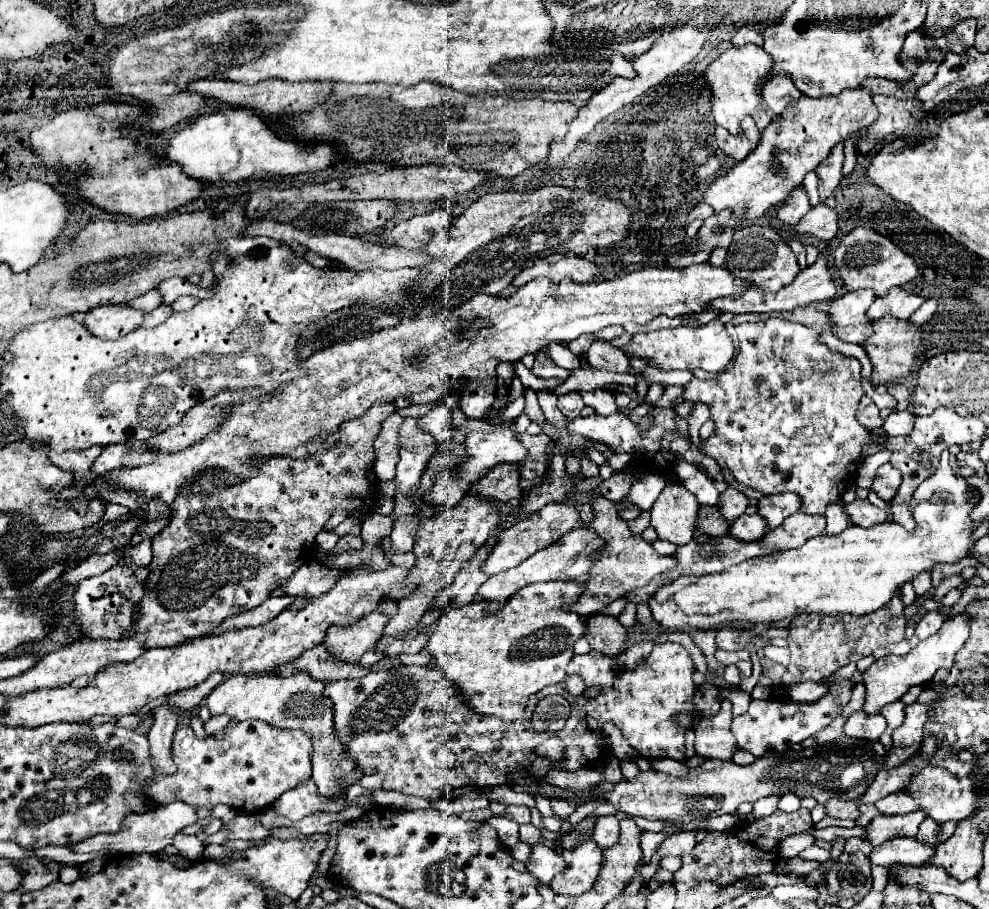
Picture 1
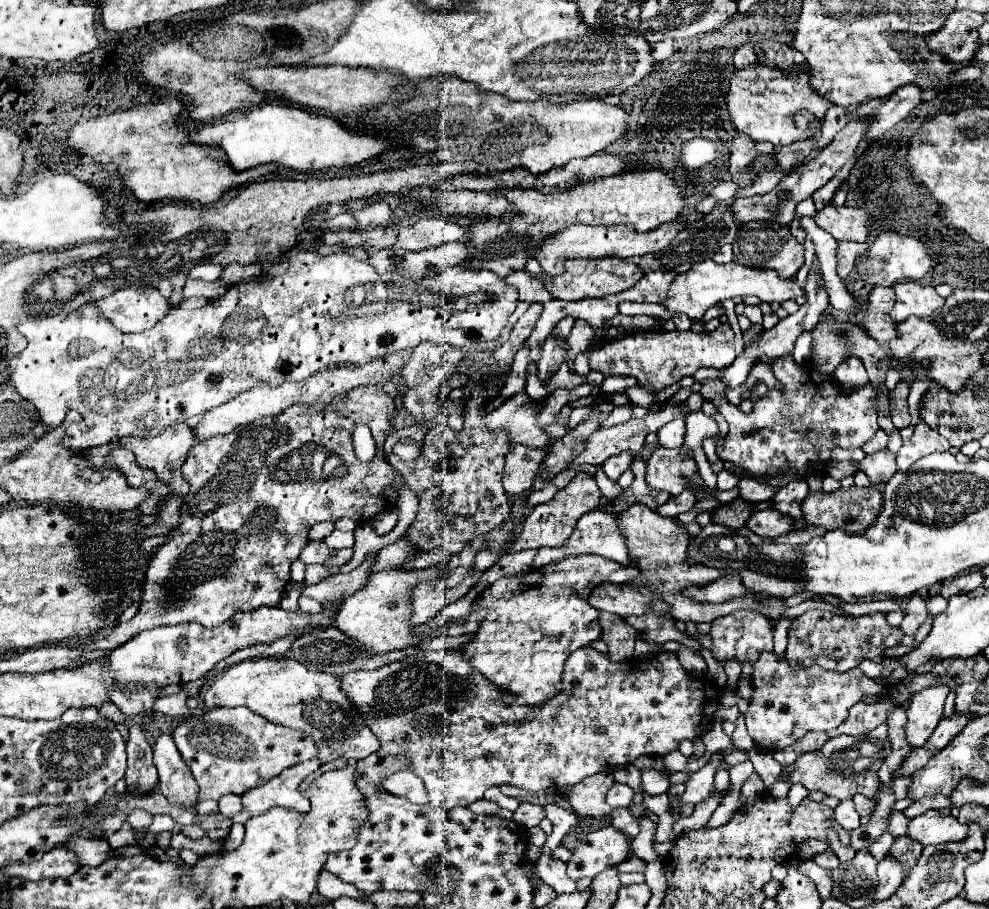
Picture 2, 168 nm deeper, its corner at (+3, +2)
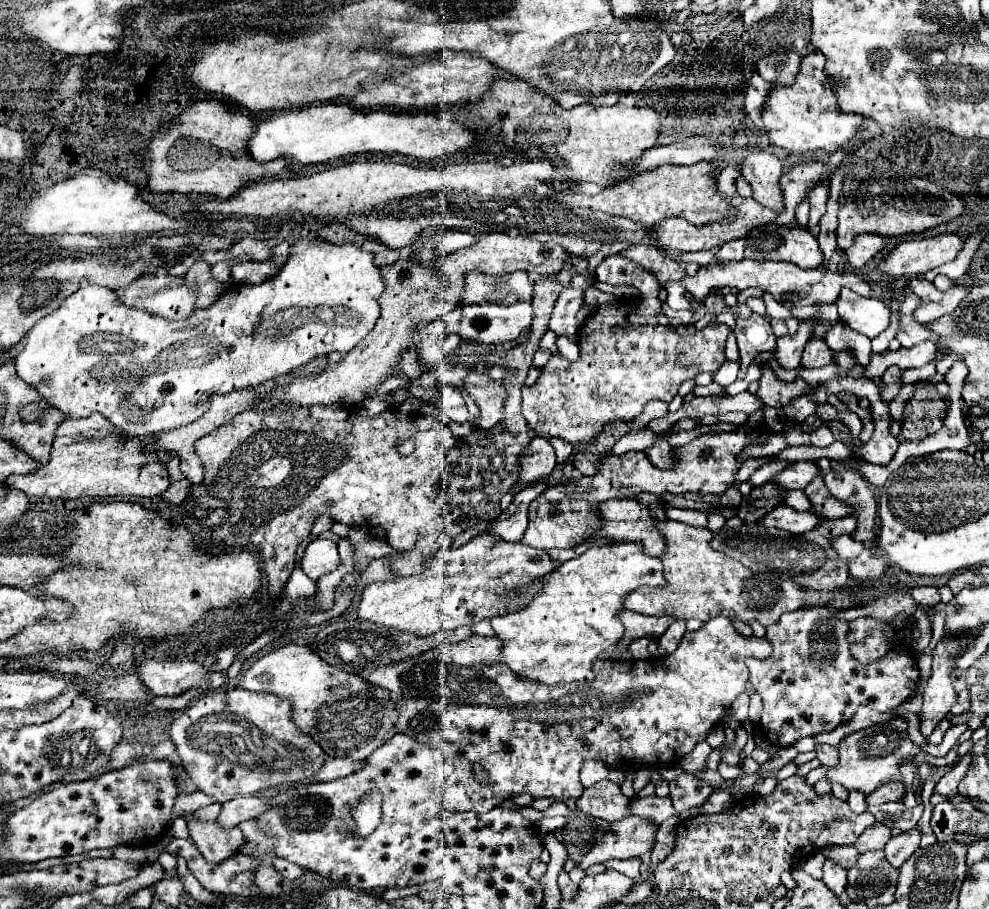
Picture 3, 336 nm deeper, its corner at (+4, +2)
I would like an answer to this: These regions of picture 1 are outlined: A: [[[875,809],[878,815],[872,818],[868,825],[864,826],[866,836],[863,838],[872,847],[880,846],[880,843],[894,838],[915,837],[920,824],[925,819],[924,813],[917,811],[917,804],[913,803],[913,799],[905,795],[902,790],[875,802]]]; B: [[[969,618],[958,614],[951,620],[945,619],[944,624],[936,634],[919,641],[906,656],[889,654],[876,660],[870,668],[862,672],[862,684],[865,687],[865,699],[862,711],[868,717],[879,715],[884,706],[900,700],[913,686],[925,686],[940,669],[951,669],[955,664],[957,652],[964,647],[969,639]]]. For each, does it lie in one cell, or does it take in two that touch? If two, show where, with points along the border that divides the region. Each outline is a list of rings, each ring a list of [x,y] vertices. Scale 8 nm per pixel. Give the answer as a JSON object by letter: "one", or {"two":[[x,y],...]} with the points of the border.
{"A":{"two":[[916,811],[895,815],[878,814]]},"B":"one"}

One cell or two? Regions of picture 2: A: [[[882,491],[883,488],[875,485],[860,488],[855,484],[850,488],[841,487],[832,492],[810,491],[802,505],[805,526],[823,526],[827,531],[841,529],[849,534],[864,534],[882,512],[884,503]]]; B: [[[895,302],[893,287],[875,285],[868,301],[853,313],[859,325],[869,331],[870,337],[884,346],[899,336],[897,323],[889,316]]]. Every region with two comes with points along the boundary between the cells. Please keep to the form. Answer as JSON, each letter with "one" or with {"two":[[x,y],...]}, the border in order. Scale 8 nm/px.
{"A":"one","B":"one"}

